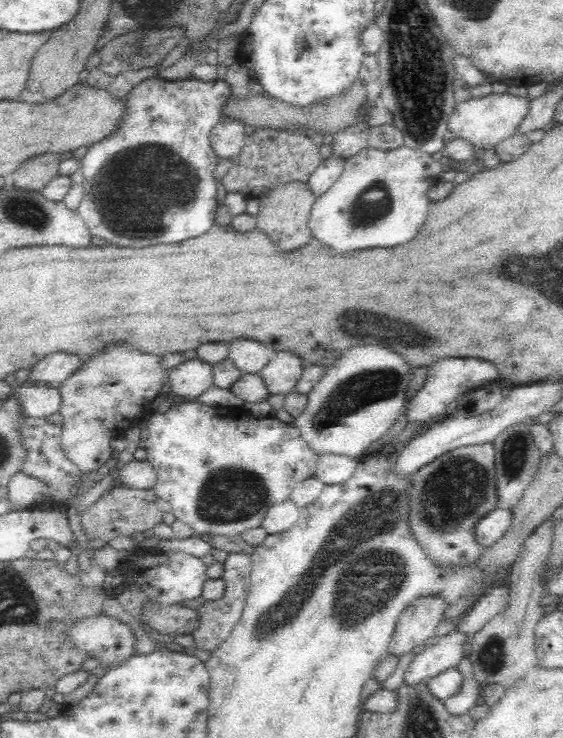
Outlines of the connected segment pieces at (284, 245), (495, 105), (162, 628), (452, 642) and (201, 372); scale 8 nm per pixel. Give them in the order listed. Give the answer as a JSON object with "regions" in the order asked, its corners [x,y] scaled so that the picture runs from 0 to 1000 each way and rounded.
{"regions":[[[[529,245],[512,247],[487,257],[464,263],[458,268],[460,283],[453,290],[453,309],[464,312],[487,333],[497,339],[522,339],[540,333],[551,325],[552,313],[547,309],[547,291],[560,266],[551,260],[545,248]]],[[[867,127],[856,133],[835,133],[808,144],[803,157],[798,160],[796,176],[806,186],[821,186],[835,190],[842,201],[863,202],[876,199],[883,192],[909,184],[920,179],[924,168],[931,165],[941,150],[943,134],[940,130],[913,130],[913,127]]],[[[298,821],[288,829],[266,832],[266,837],[259,837],[258,846],[295,860],[341,860],[341,856],[352,854],[352,848],[355,848],[355,831],[334,821]]],[[[810,851],[792,860],[773,863],[748,877],[748,882],[741,881],[719,911],[718,923],[730,928],[810,904],[824,888],[822,873],[837,871],[838,863],[835,858]]],[[[350,485],[323,489],[313,499],[297,503],[297,508],[300,512],[297,520],[304,523],[304,531],[318,534],[327,542],[348,542],[378,522],[377,496]]]]}

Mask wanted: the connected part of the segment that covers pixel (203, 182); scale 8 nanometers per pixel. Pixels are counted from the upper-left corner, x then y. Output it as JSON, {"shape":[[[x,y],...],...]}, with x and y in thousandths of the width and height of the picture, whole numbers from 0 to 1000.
{"shape":[[[281,103],[263,106],[247,111],[240,119],[224,130],[229,136],[227,154],[220,157],[220,165],[213,171],[213,176],[206,176],[206,182],[195,182],[192,187],[178,190],[176,194],[155,199],[155,206],[144,217],[144,230],[149,236],[149,266],[137,279],[137,286],[149,297],[153,306],[160,310],[163,320],[174,320],[206,333],[234,333],[234,336],[249,336],[249,333],[281,333],[281,331],[309,331],[309,328],[323,328],[332,322],[345,322],[362,317],[377,305],[380,305],[380,291],[384,283],[393,276],[384,270],[384,247],[380,245],[380,233],[387,222],[389,214],[377,203],[371,194],[371,182],[378,171],[391,164],[389,146],[409,133],[410,117],[401,108],[384,106],[373,111],[357,108],[291,108]]]}

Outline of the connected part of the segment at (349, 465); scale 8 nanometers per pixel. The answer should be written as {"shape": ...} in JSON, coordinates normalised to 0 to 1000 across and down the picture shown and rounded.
{"shape":[[[575,615],[567,618],[560,646],[577,657],[609,656],[629,640],[638,622],[604,615]]]}

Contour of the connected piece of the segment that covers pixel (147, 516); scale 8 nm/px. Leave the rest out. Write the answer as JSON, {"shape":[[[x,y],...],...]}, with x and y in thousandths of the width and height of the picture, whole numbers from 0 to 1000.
{"shape":[[[202,659],[187,667],[160,688],[149,692],[144,711],[149,724],[158,729],[185,729],[190,736],[211,726],[233,726],[270,717],[290,707],[291,695],[277,683],[277,669],[272,661],[234,663]]]}

